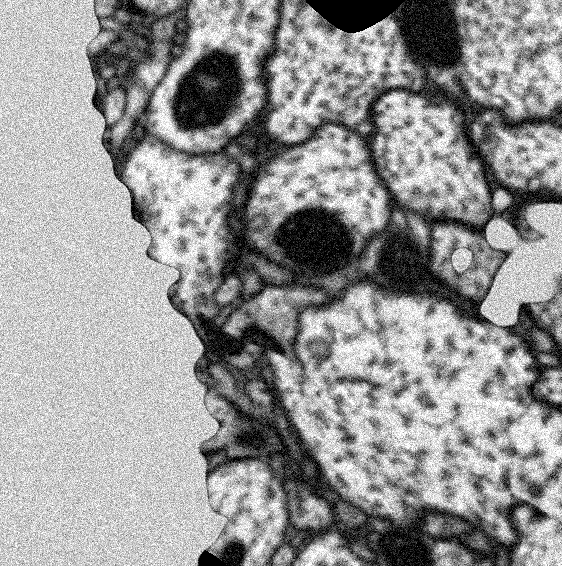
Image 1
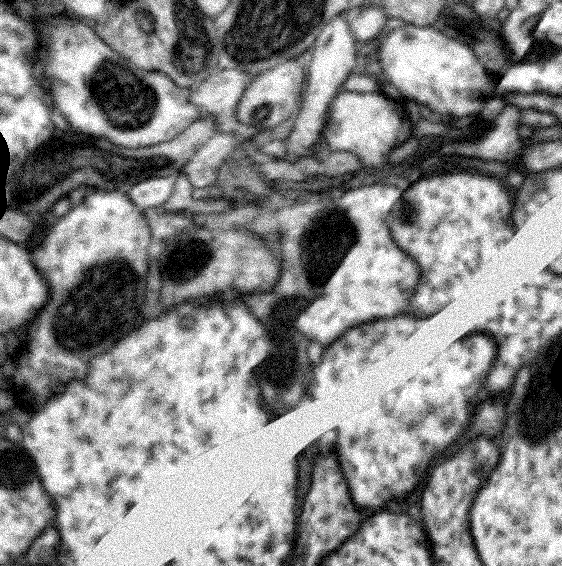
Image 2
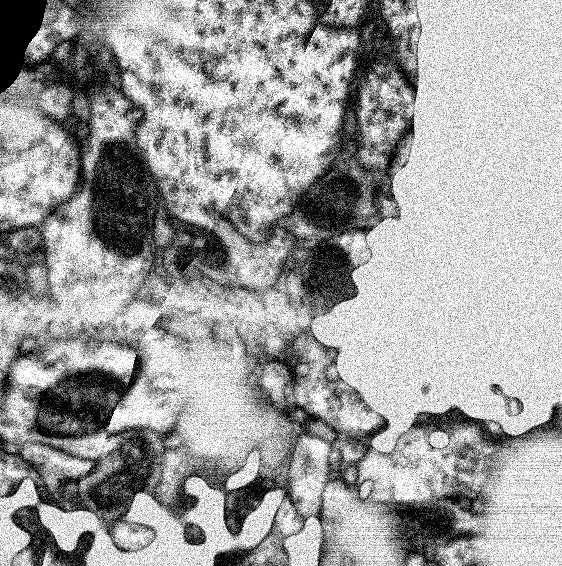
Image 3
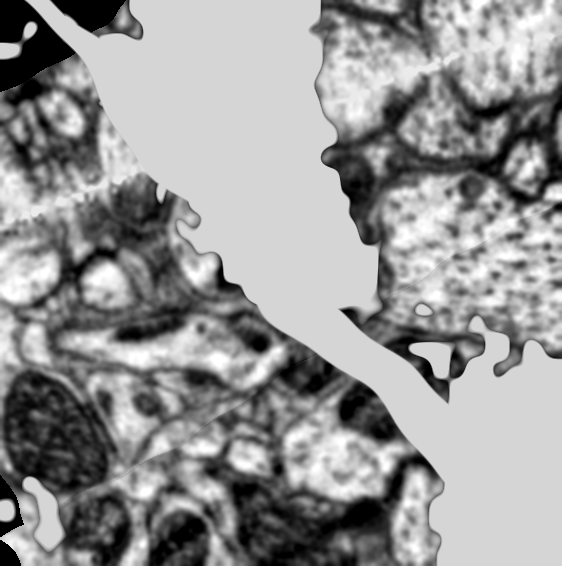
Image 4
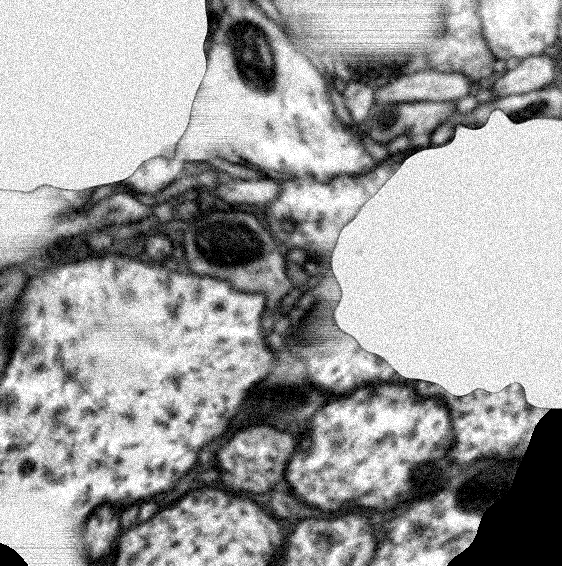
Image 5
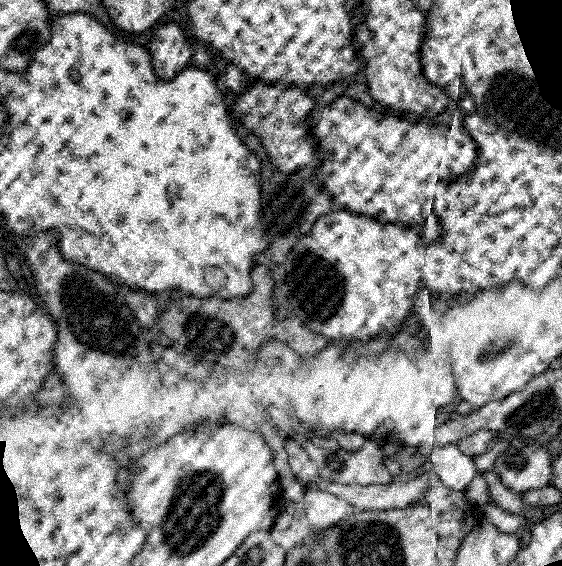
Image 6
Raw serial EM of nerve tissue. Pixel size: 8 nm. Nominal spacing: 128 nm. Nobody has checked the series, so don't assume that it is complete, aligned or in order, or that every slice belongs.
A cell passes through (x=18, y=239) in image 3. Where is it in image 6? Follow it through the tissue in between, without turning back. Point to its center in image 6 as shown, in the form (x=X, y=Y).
(x=52, y=390)

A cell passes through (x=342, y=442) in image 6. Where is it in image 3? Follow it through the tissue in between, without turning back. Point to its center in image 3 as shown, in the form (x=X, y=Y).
(x=272, y=379)

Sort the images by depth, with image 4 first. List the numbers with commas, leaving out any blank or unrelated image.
4, 2, 3, 6, 1, 5

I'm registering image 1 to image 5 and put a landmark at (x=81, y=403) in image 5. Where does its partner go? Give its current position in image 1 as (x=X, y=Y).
(x=454, y=444)

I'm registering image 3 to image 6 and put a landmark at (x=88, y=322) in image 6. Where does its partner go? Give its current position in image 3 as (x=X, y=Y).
(x=108, y=207)

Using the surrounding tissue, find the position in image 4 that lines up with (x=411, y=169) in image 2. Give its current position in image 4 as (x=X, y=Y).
(x=136, y=226)

